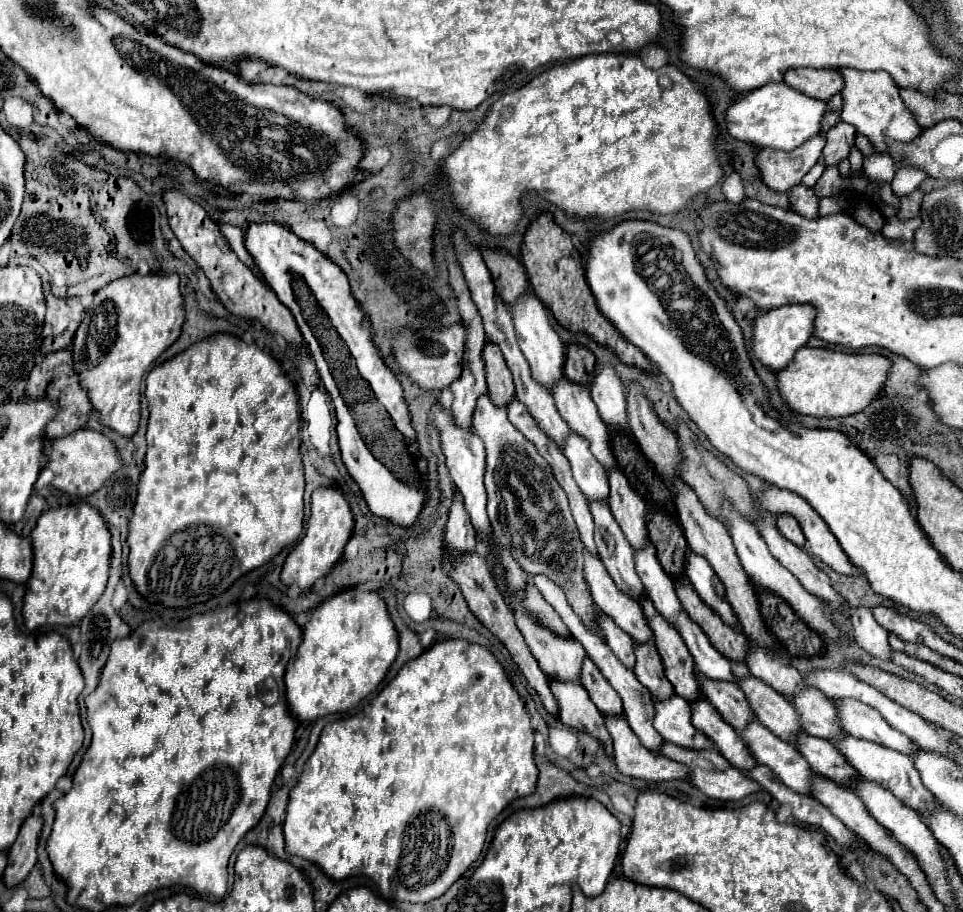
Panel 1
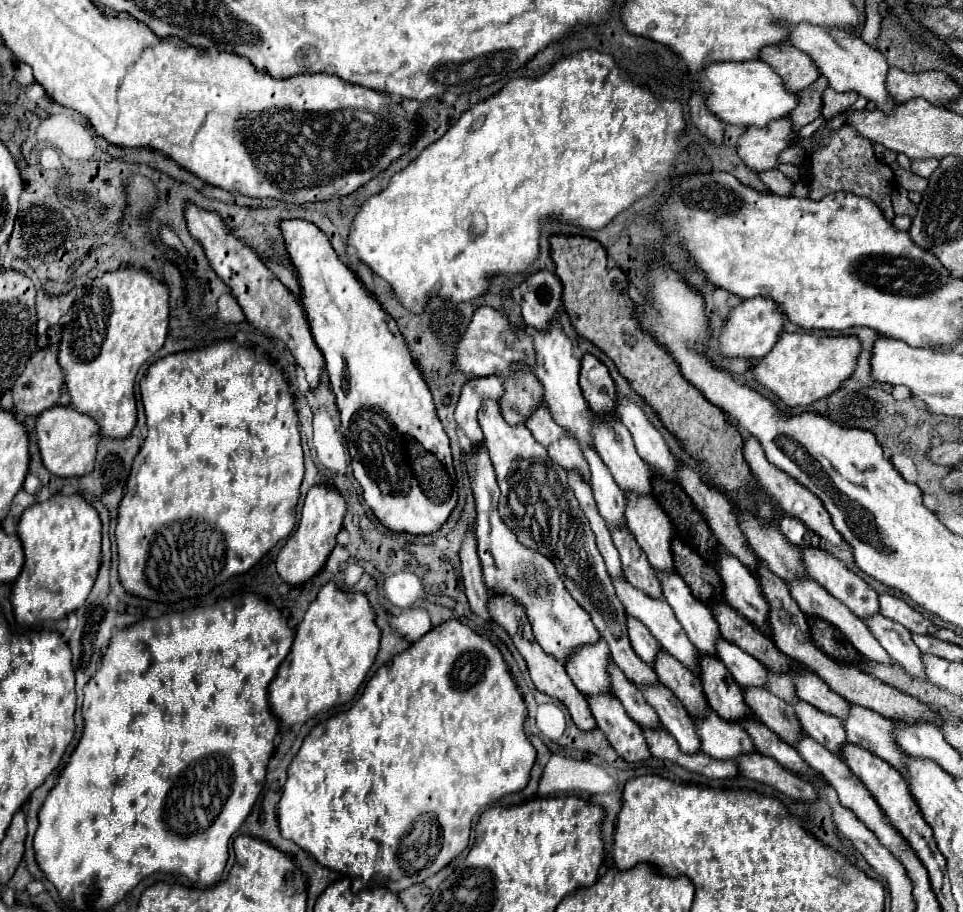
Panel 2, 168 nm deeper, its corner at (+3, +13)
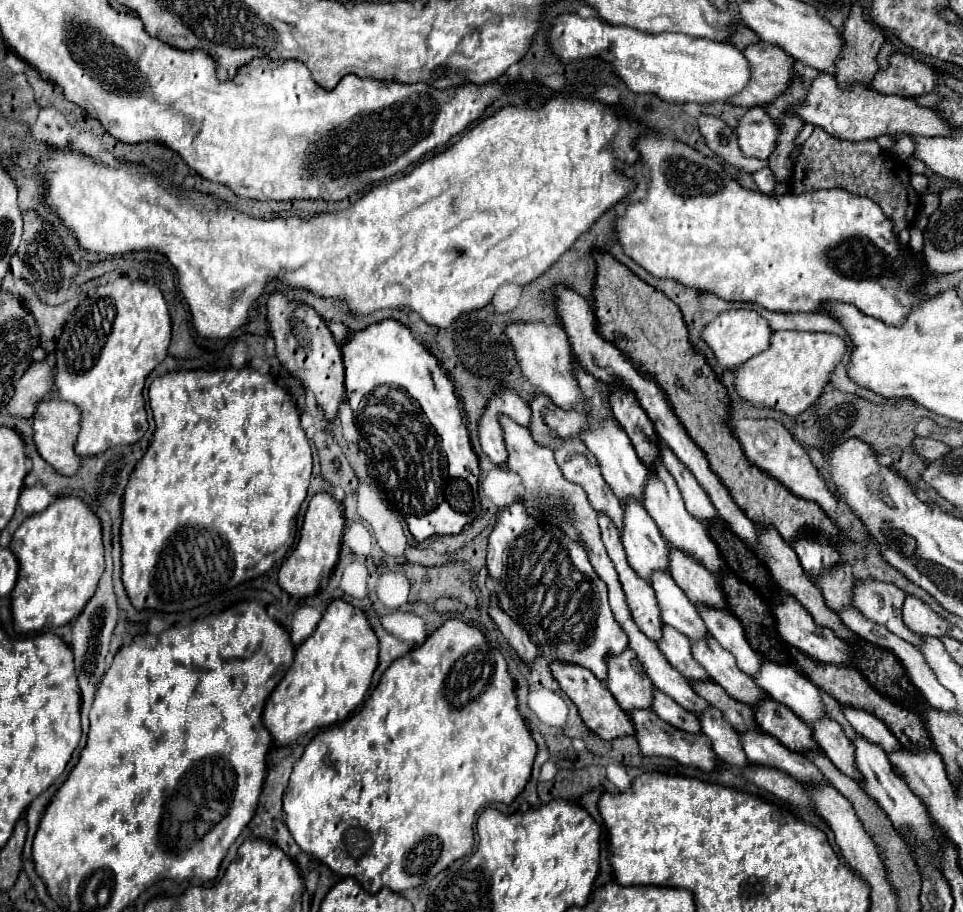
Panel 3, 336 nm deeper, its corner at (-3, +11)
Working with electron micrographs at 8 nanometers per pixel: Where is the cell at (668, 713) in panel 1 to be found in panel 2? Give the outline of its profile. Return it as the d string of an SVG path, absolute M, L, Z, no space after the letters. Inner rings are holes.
M708 712L704 720L696 720L696 730L702 736L702 752L712 758L730 760L758 752L752 738L740 724L732 724L716 712Z

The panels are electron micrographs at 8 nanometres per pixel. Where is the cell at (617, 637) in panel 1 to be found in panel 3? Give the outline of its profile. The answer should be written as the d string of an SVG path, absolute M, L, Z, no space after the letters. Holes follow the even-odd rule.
M664 624L662 638L656 644L658 650L662 650L662 656L670 662L670 666L674 666L678 672L684 672L690 680L708 678L708 674L702 668L698 668L698 664L690 654L690 640L678 630Z

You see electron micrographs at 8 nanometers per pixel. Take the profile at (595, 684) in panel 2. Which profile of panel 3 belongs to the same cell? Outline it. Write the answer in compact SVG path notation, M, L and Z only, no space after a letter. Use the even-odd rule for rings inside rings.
M630 648L608 660L608 676L604 684L614 698L618 698L622 710L650 708L652 684Z

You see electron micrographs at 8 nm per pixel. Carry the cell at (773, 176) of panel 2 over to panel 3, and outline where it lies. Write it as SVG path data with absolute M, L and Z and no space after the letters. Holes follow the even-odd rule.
M770 168L758 170L758 174L754 174L754 180L756 180L760 192L764 192L764 194L772 194L772 192L774 192L774 186L776 186L776 182L778 182L778 180L774 178L774 174L772 174Z

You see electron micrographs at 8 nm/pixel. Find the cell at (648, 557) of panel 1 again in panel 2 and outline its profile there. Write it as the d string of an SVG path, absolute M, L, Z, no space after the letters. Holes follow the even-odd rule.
M658 572L658 578L662 580L666 602L682 626L688 630L688 638L696 644L696 648L700 648L702 654L718 658L718 652L714 648L716 640L722 638L722 634L712 610L706 604L700 604L696 596L692 596L688 584L684 584L676 572Z

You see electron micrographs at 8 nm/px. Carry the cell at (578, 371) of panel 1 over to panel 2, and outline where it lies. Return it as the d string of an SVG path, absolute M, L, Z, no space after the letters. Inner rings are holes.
M592 354L582 358L582 372L580 384L584 398L588 400L590 408L598 416L616 416L616 386L608 374L608 368L596 360Z

